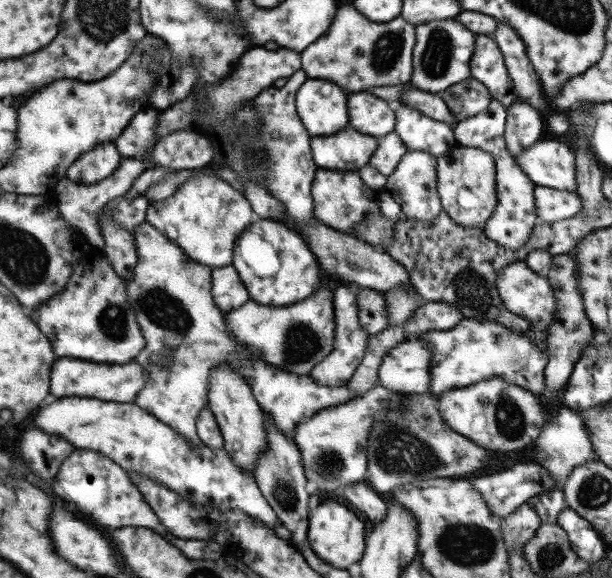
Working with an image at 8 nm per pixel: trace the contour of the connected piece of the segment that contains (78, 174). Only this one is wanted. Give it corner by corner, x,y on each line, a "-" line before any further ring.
104,141
79,154
67,168
65,177
75,183
94,184
115,171
121,156
112,142

